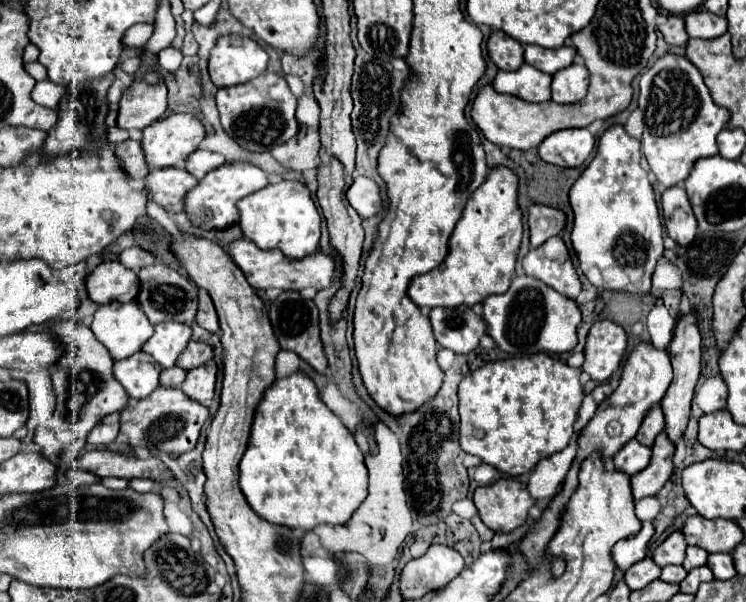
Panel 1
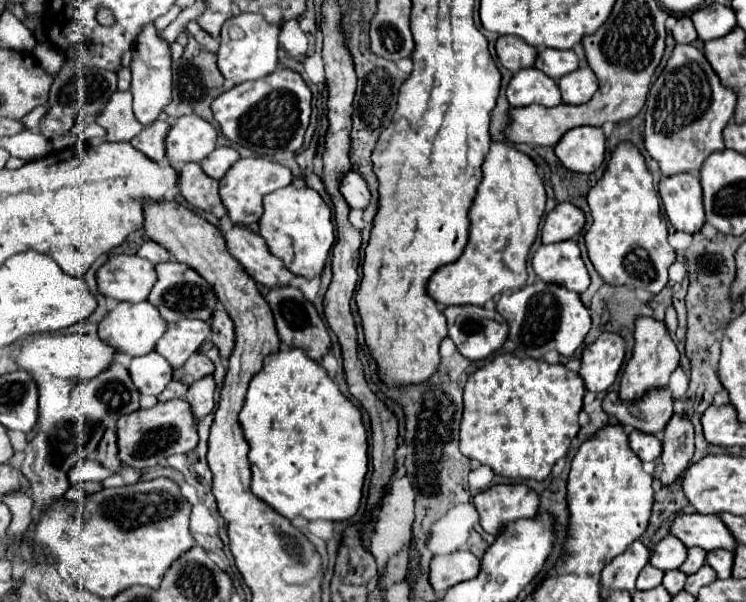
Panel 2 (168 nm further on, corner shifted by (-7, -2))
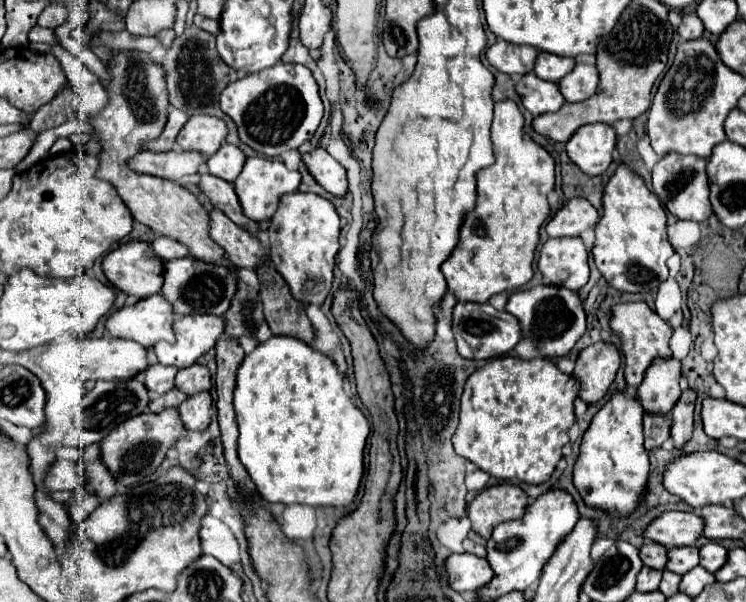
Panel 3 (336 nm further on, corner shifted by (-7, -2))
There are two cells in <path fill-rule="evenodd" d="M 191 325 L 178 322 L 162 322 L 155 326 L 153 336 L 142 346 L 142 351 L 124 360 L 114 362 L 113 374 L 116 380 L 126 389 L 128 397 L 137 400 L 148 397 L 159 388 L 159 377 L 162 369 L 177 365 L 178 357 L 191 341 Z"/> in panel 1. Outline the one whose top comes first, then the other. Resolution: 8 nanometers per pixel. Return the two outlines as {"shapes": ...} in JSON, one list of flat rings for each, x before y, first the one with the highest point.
{"shapes":[[[162,322,155,326,153,336,142,346,142,351,152,355,162,368,177,365,178,357,191,341,191,325,178,322]],[[141,351,124,360,115,361,113,374,126,389,128,397,140,400,159,388,162,369,152,355]]]}

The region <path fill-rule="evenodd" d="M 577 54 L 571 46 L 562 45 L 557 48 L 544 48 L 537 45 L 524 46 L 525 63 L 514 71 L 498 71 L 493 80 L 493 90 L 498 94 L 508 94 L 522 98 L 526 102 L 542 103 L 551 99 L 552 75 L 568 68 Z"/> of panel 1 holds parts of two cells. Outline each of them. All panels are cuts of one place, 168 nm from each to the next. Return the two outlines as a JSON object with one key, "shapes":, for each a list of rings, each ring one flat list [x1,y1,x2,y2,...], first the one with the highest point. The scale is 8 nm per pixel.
{"shapes":[[[537,45,524,46,524,59,526,64,546,74,556,74,563,68,568,68,577,54,571,46,562,45,557,48,544,48]],[[524,63,514,71,498,71,493,80,493,90,526,102,542,103,551,99,551,82,552,75]]]}

